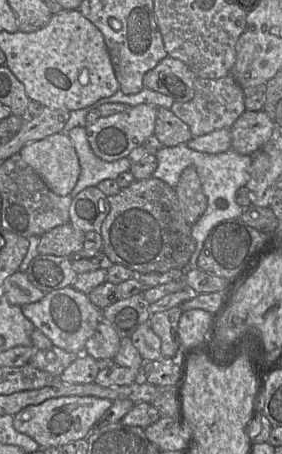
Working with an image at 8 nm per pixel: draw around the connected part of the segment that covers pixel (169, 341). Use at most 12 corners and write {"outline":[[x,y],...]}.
{"outline":[[181,307],[154,313],[148,324],[165,358],[179,349]]}

